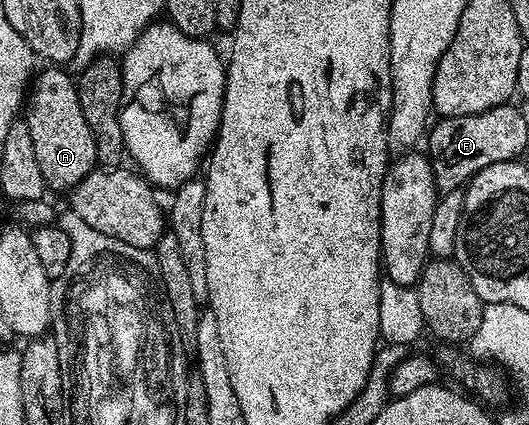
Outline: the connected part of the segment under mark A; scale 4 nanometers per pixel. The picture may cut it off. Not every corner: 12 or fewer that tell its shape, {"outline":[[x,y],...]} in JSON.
{"outline":[[39,70],[24,121],[51,192],[98,158],[75,80]]}

